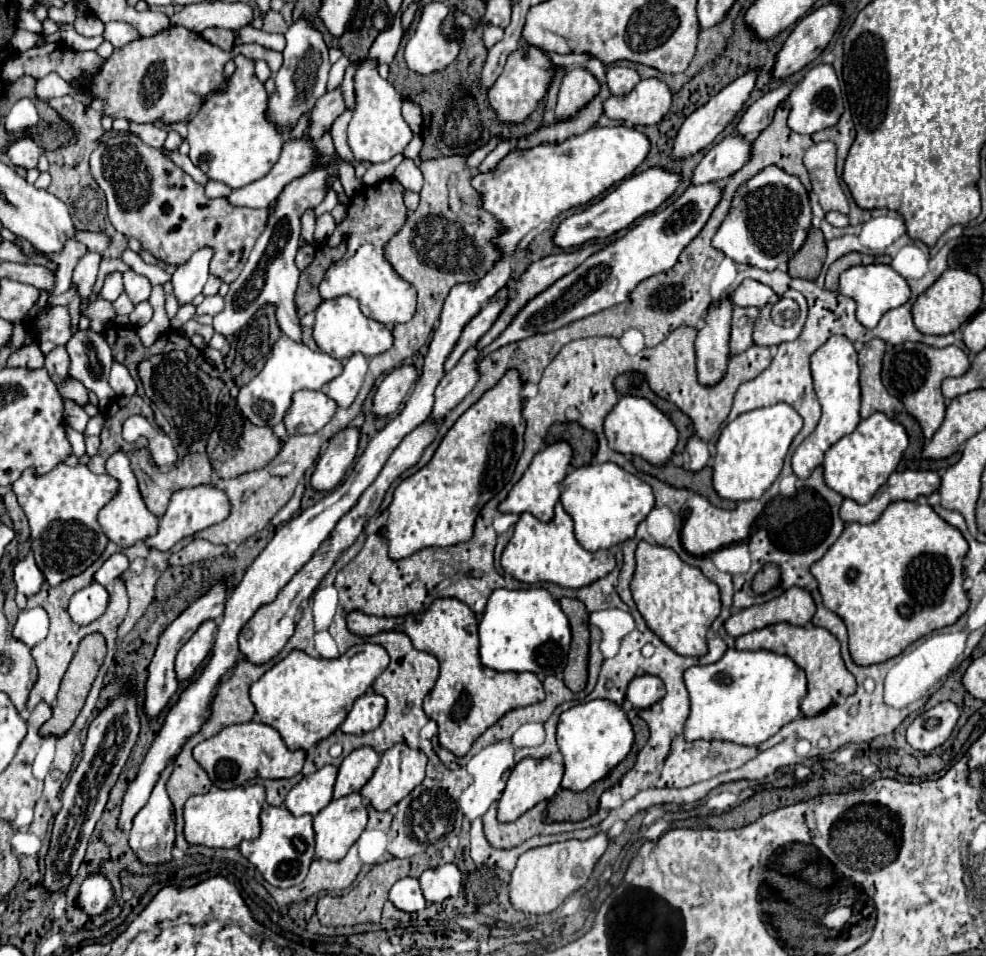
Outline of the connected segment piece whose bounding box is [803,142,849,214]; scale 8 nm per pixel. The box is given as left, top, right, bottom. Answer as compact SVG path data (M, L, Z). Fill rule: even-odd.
M819 142L805 152L803 164L809 170L811 186L819 198L821 208L825 212L837 210L837 212L847 214L849 202L845 198L845 192L843 192L839 180L837 180L835 152L837 152L837 148L833 142Z

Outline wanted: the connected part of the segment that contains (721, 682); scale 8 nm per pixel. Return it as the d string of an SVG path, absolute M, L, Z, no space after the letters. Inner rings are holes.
M727 648L723 658L685 670L685 686L691 696L691 714L685 722L685 740L729 740L743 746L759 746L771 738L781 726L799 718L799 702L807 694L805 672L789 658L769 650L737 650Z

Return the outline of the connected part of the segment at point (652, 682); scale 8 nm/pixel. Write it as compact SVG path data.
M653 674L635 676L629 682L629 688L627 688L627 700L637 710L653 706L663 696L665 696L665 684L663 684L663 680L659 676L653 676Z

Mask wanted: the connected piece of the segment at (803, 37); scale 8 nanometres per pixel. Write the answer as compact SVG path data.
M837 4L821 6L821 8L813 10L811 14L803 16L803 18L797 22L795 30L789 34L789 38L785 40L785 44L781 46L781 50L777 52L777 56L775 56L775 66L773 66L773 70L771 70L771 76L773 76L775 80L785 80L785 78L789 78L791 74L799 72L801 68L805 68L809 62L813 62L813 60L825 50L825 46L831 42L831 38L833 38L833 34L835 34L835 28L837 28L837 24L839 24L839 18L841 18L841 8L839 8Z

